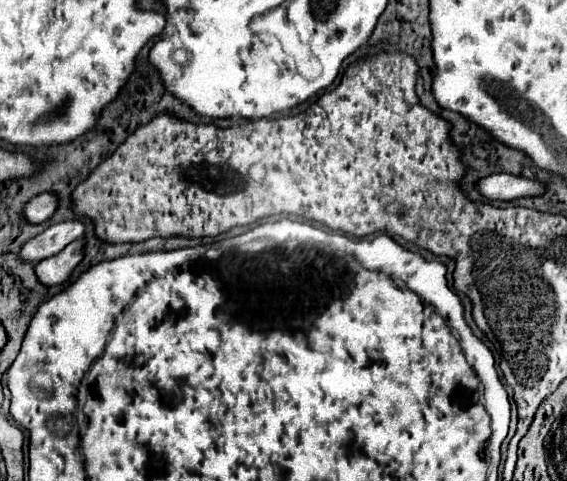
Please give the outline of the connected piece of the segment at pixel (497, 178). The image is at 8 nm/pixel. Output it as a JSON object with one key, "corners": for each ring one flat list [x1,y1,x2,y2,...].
{"corners":[[494,173,488,177,482,177,476,183,476,189,482,197,486,199,496,199,496,201,512,201,518,197,532,197,532,195,542,195,544,185,538,181,530,181,524,177,508,175,508,173]]}

